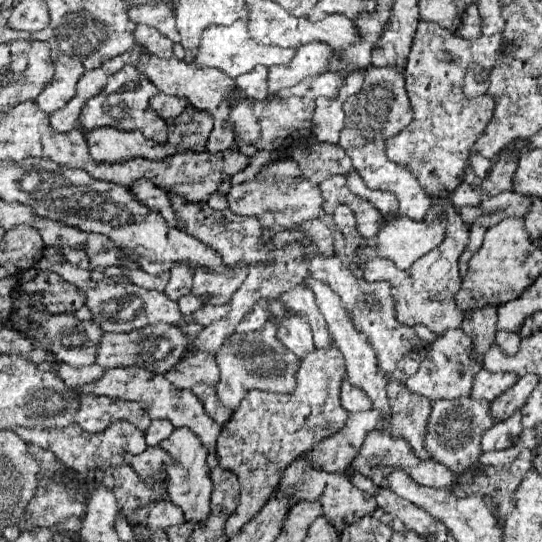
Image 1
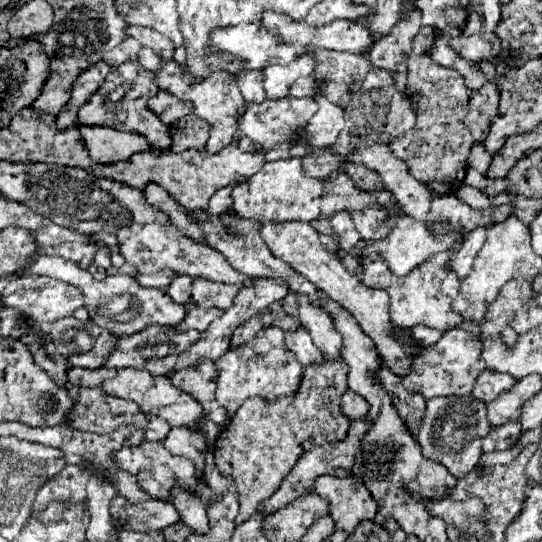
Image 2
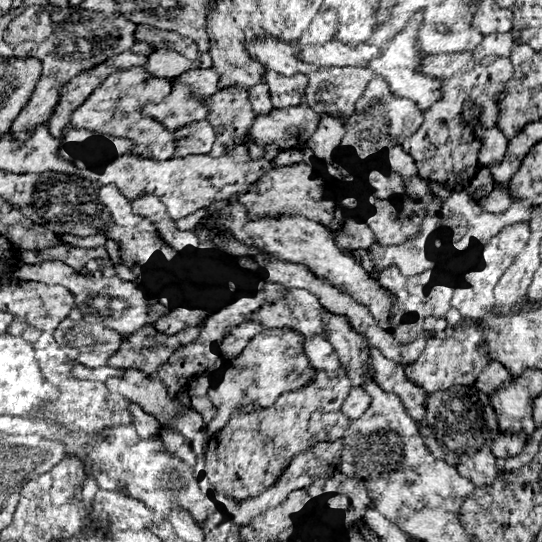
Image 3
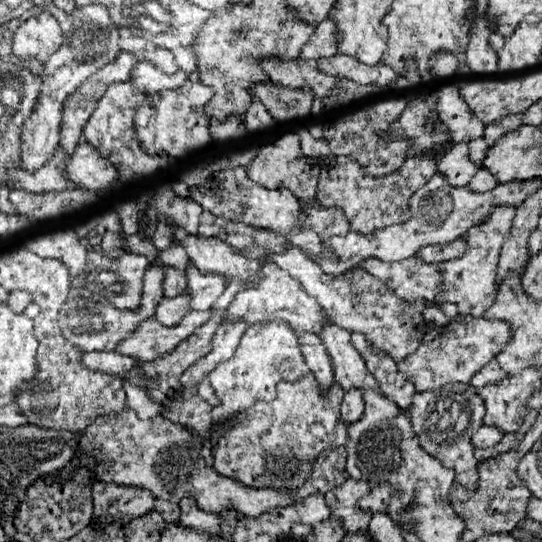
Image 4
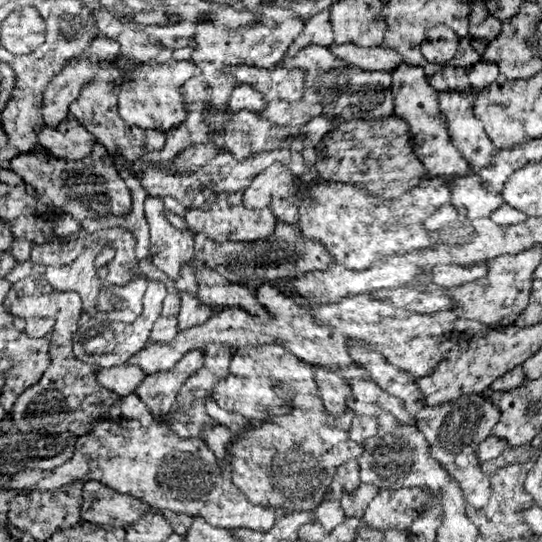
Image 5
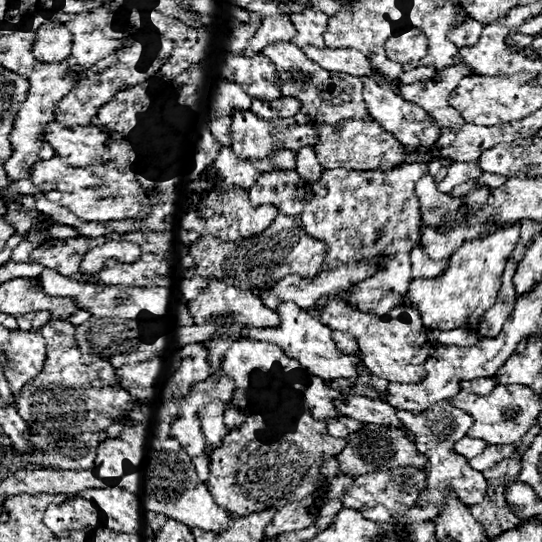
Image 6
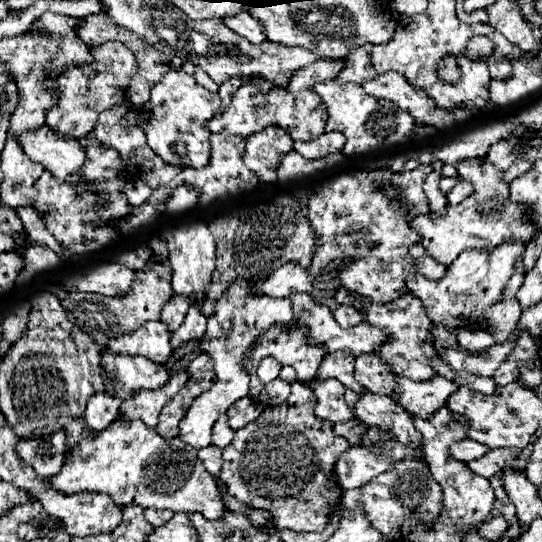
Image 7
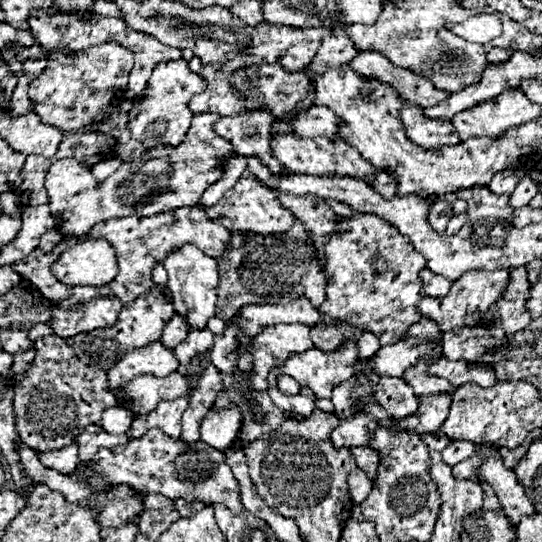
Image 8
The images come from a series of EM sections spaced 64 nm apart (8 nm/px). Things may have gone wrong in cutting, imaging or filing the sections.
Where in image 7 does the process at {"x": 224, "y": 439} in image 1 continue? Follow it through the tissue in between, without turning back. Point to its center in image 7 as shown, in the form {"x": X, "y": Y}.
{"x": 281, "y": 462}

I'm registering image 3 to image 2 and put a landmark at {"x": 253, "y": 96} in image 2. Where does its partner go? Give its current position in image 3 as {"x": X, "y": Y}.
{"x": 261, "y": 104}

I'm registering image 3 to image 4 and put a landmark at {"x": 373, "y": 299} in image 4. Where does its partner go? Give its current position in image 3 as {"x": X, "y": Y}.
{"x": 391, "y": 311}

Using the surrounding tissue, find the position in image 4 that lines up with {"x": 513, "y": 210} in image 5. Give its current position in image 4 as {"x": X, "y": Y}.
{"x": 487, "y": 179}

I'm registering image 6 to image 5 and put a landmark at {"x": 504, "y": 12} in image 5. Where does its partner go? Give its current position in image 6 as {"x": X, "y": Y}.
{"x": 483, "y": 13}

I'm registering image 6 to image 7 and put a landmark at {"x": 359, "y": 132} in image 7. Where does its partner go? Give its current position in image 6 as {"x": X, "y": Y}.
{"x": 316, "y": 100}

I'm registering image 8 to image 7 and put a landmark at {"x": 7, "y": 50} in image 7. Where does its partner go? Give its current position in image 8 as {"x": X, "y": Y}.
{"x": 7, "y": 54}

